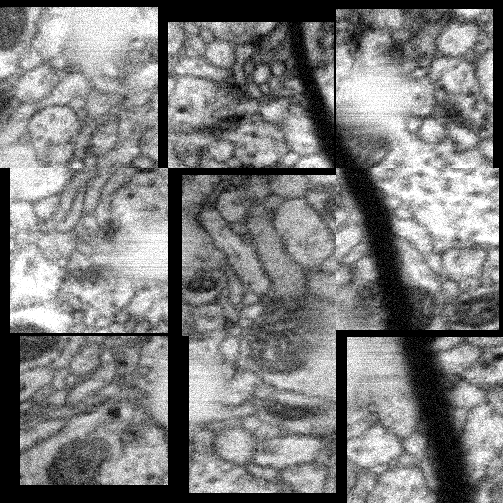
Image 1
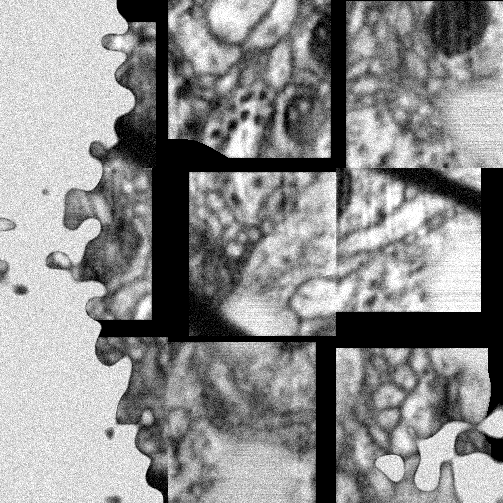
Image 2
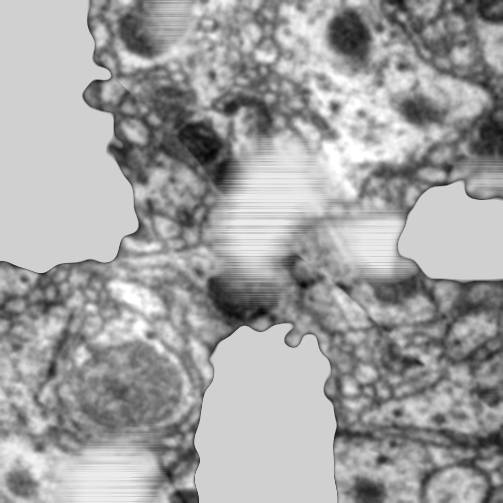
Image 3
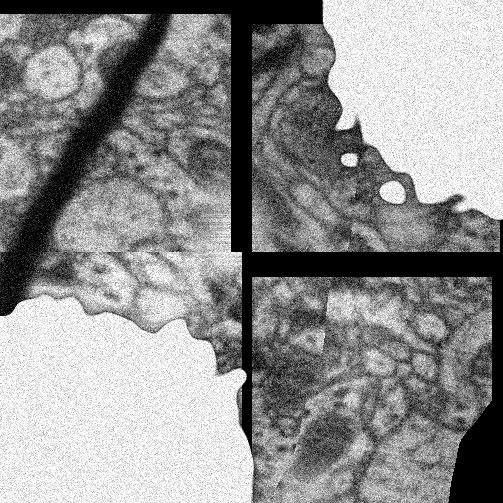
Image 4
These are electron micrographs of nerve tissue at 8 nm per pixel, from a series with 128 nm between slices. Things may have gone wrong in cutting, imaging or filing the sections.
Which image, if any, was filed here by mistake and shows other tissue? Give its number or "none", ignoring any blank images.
none

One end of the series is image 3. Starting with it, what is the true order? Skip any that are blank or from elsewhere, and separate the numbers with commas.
3, 4, 2, 1

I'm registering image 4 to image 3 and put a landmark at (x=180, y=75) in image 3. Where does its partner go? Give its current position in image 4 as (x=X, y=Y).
(x=279, y=419)

